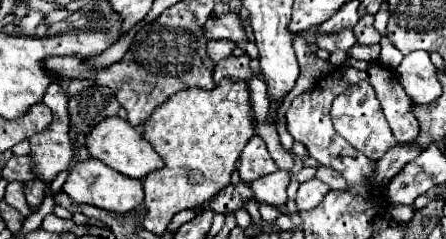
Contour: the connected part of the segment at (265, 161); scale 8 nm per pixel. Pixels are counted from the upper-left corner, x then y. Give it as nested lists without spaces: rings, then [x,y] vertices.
[[[255,135],[243,149],[241,153],[241,161],[237,167],[237,173],[241,177],[243,183],[251,183],[263,175],[269,175],[277,171],[275,161],[271,159],[265,143]]]

